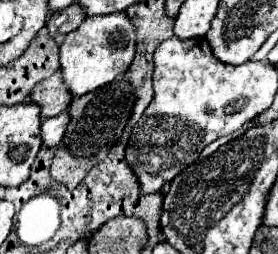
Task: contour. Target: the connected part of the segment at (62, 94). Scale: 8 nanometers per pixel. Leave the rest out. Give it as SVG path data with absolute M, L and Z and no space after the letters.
M56 71L54 75L50 75L48 79L40 81L32 89L30 99L40 105L42 119L48 119L48 117L54 117L54 115L66 111L74 97L72 97L72 91L68 89L68 85L64 85L62 73Z

